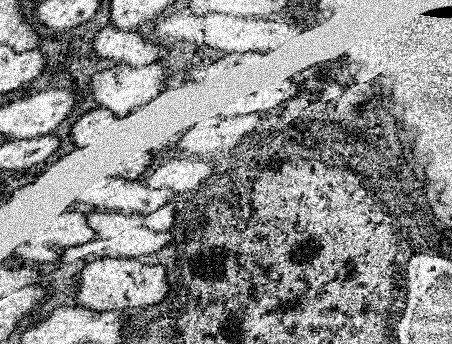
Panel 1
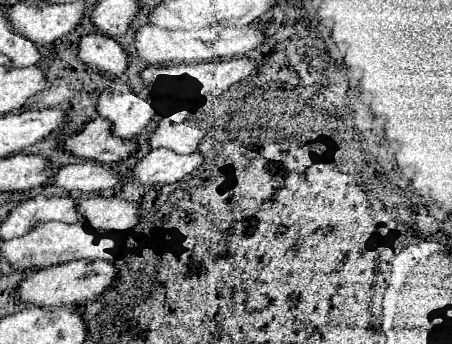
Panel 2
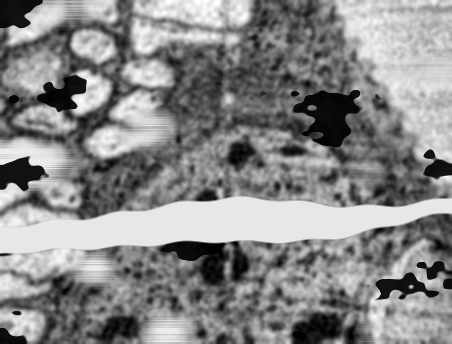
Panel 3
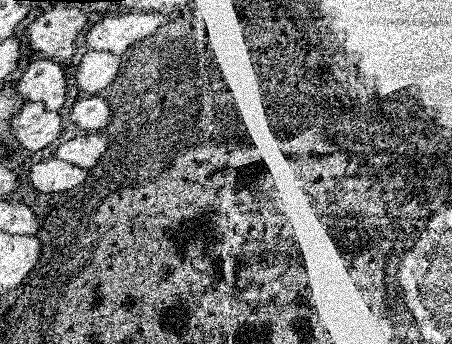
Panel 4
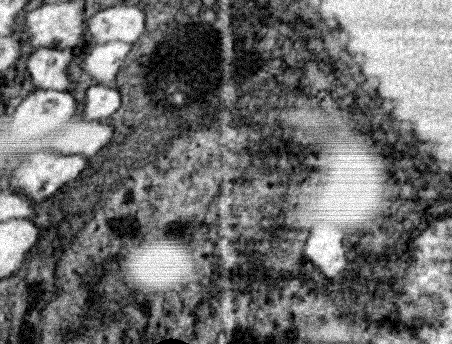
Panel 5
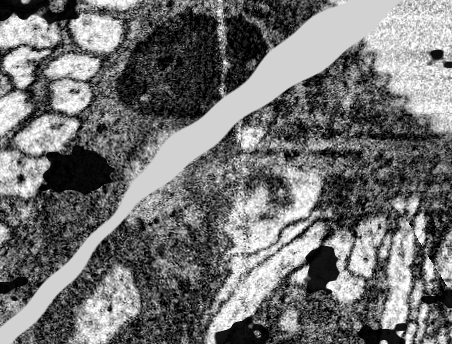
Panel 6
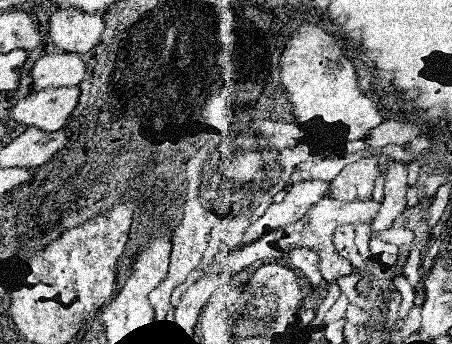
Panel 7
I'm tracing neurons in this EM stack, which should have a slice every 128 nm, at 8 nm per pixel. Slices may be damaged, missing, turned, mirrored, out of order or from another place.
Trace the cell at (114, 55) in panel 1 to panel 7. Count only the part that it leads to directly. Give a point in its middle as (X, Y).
(2, 73)

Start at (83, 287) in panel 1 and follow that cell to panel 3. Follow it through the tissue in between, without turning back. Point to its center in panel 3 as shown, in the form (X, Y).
(7, 288)

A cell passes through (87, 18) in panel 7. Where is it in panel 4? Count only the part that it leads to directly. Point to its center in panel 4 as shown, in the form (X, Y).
(117, 33)

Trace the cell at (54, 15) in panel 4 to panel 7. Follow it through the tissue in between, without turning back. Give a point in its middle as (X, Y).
(0, 33)

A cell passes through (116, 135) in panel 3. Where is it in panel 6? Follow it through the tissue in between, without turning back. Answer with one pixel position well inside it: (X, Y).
(12, 173)

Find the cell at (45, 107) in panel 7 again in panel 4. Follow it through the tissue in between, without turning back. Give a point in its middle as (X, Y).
(94, 114)

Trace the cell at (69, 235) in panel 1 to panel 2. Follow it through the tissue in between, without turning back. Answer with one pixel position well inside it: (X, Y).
(23, 219)

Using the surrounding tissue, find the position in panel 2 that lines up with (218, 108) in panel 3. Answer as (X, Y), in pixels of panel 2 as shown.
(209, 121)

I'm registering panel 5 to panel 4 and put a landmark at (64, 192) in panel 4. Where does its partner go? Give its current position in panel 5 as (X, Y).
(84, 181)

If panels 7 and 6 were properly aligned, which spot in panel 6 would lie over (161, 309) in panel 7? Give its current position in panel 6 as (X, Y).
(179, 332)

